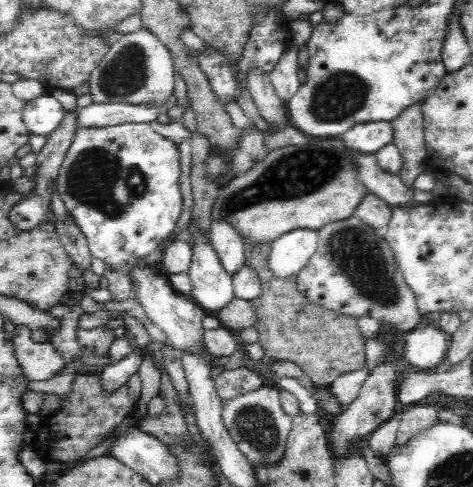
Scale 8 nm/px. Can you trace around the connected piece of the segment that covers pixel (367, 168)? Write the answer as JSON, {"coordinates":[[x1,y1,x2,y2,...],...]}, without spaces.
{"coordinates":[[357,153,358,162,358,177,364,186,367,187,367,192,383,199,391,208,392,207,406,207,414,200,413,190,406,188,404,183,392,173,384,172,378,168,377,157,375,155,368,155,366,153]]}

